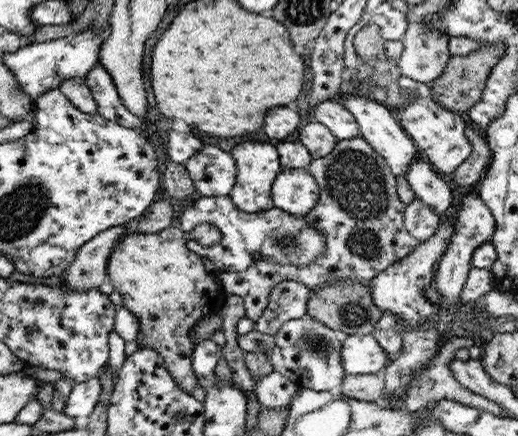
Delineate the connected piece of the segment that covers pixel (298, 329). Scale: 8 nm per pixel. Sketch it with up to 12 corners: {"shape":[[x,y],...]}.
{"shape":[[303,315],[269,351],[298,388],[339,392],[341,331]]}

